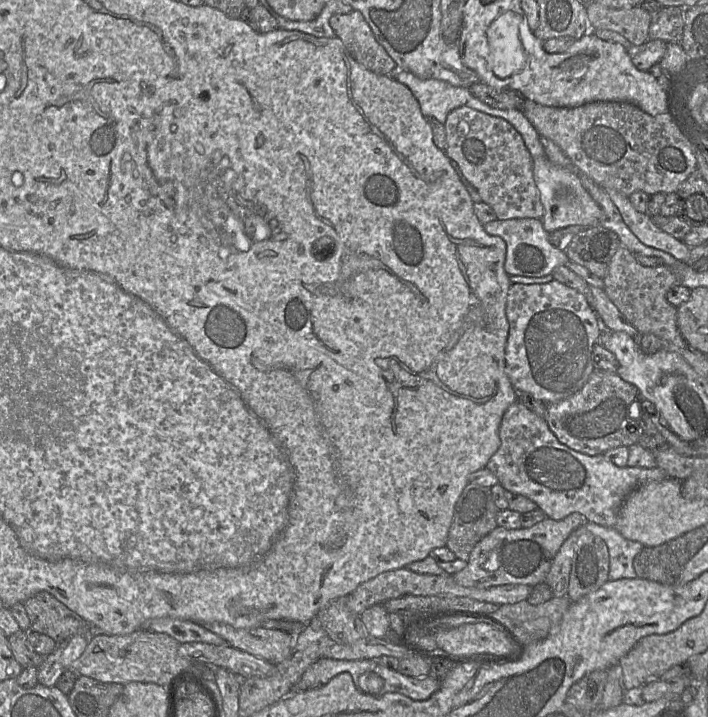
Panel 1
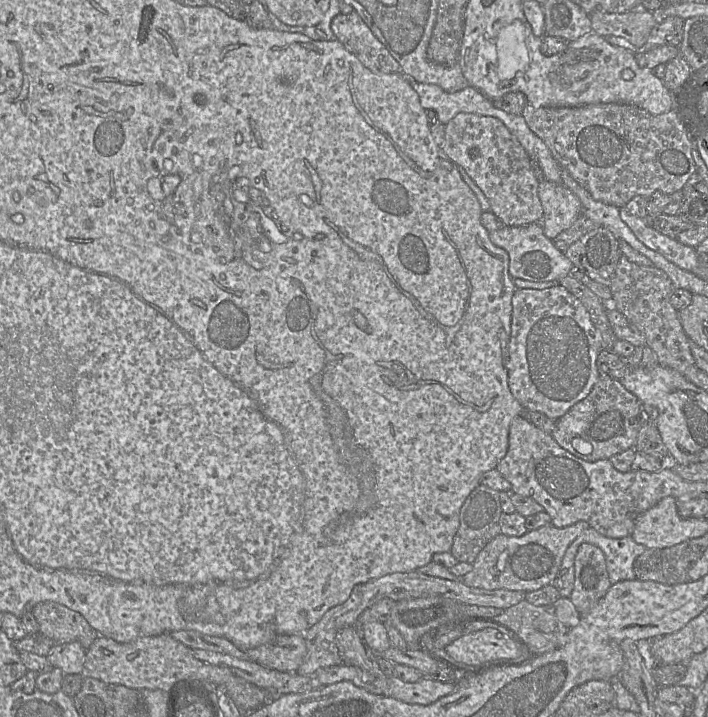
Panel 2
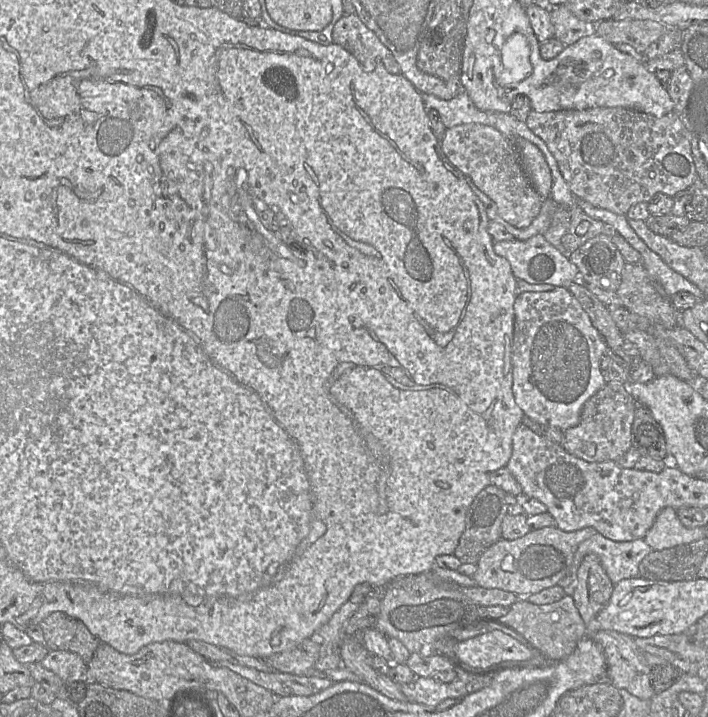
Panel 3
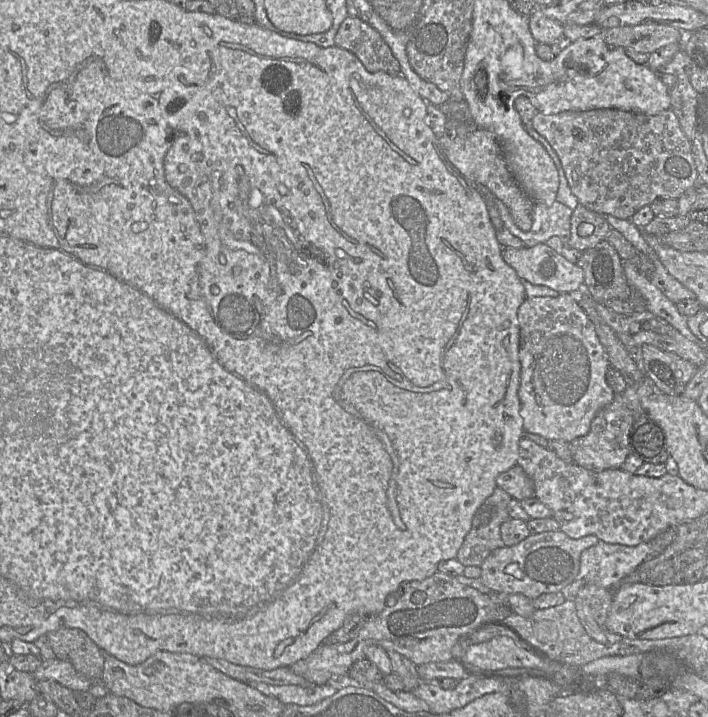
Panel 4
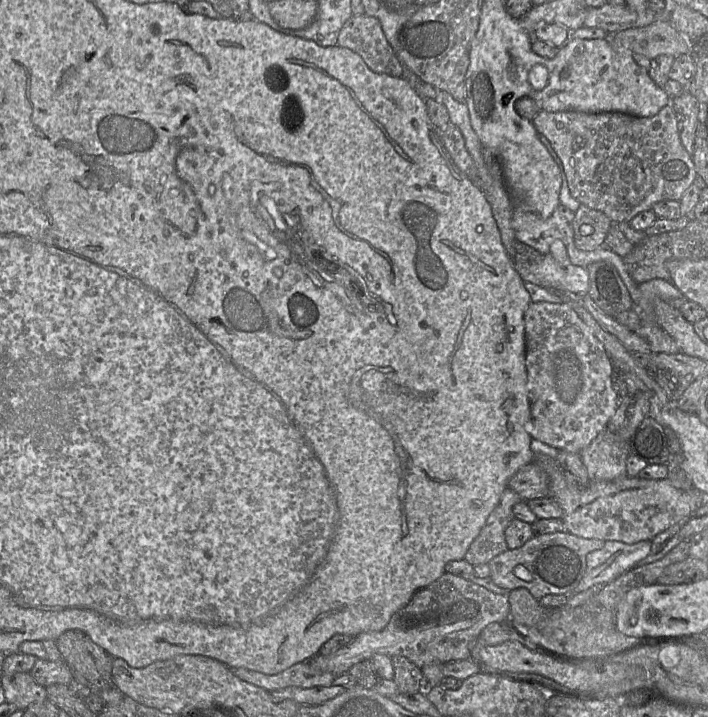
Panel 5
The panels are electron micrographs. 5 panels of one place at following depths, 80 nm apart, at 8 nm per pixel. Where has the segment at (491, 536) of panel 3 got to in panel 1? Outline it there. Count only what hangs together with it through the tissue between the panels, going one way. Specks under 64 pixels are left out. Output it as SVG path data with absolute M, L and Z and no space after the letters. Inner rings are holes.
M468 483L455 504L446 547L467 562L475 545L498 527L498 511L489 487Z

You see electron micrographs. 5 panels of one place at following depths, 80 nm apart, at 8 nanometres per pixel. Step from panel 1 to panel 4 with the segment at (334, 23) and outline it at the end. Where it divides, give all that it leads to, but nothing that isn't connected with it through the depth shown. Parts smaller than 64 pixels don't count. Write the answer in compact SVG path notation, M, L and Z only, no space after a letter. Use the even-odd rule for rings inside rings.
M348 16L341 23L335 45L355 55L369 72L401 75L398 60L380 33L359 17Z

